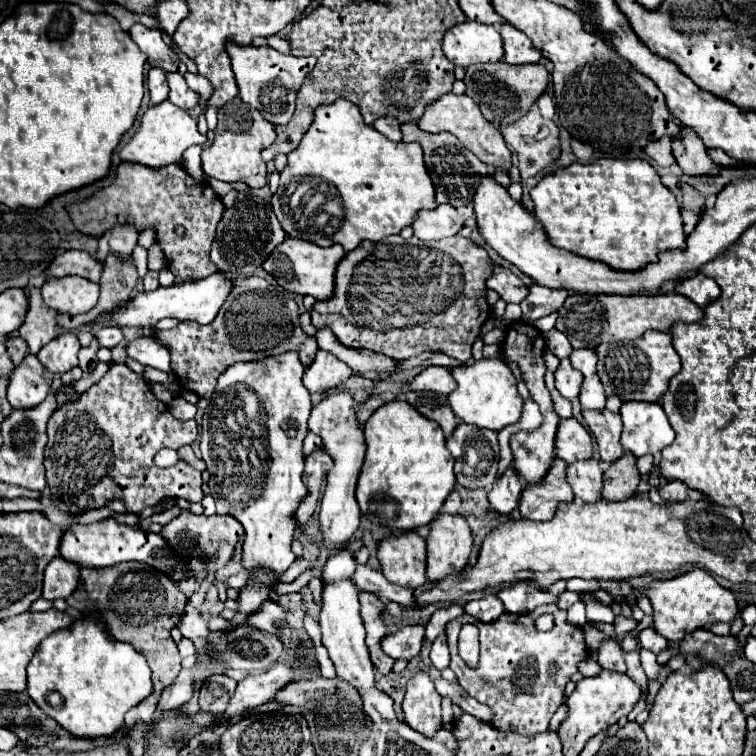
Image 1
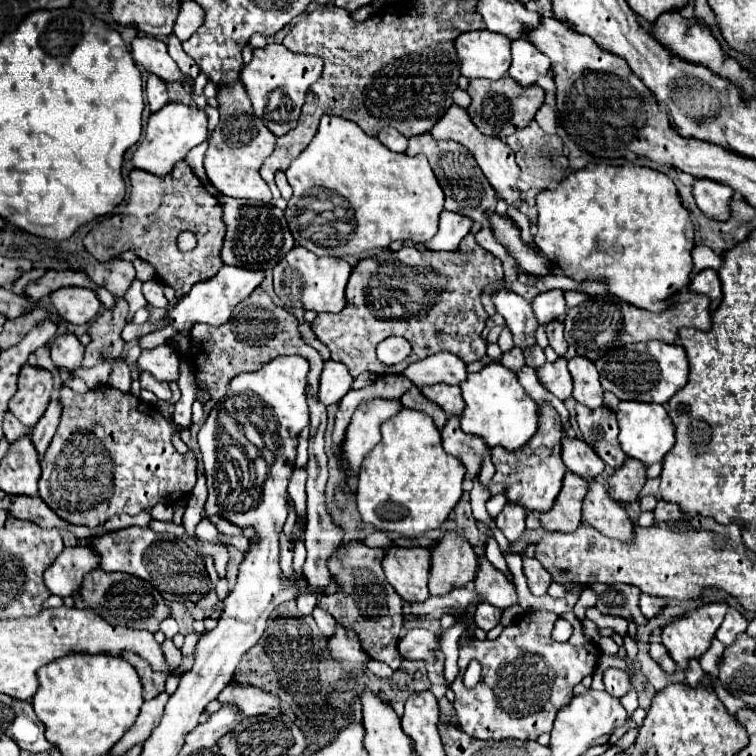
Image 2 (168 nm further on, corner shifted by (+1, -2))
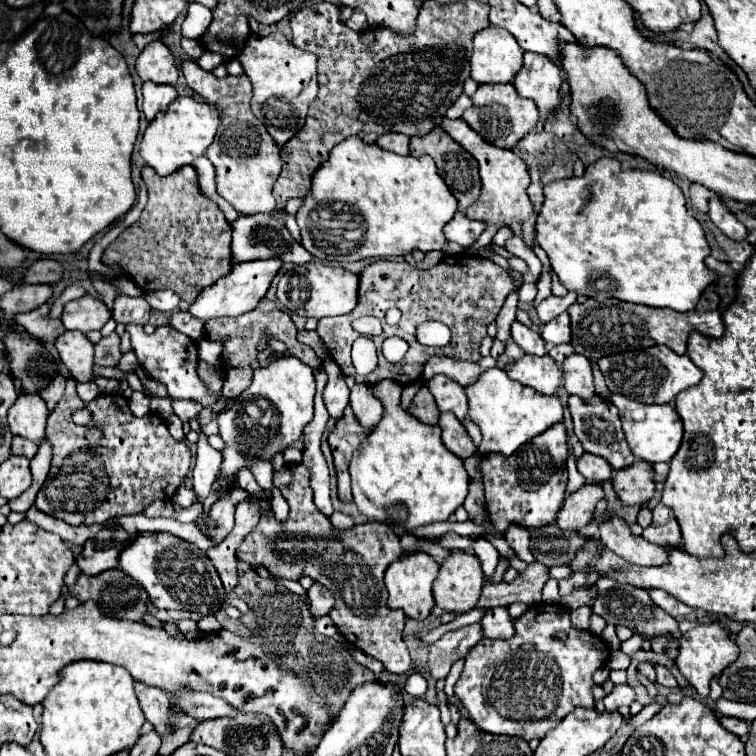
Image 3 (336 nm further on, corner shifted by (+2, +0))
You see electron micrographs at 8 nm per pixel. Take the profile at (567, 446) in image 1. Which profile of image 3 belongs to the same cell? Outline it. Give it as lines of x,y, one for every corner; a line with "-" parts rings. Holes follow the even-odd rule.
584,453
578,461
578,471
586,477
586,481
610,481
614,469
602,457

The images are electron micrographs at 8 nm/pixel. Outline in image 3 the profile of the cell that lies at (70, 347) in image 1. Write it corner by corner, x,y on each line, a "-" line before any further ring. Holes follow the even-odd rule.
66,331
56,341
56,351
60,355
60,361
68,367
70,375
78,383
94,381
94,345
92,341
80,333
80,331

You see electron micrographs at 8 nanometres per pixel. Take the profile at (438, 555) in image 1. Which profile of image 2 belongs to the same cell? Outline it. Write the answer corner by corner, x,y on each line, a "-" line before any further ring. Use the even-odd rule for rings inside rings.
445,531
443,537
431,549
429,591
431,595
443,595
455,587
465,587
475,579
477,557
467,539
457,531

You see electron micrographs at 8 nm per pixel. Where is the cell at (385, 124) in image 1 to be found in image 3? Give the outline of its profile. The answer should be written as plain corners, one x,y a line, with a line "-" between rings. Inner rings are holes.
386,133
386,135
382,135
376,141
376,145
382,147
382,149
386,149
386,151
398,153
398,155
410,155
408,141
410,141
408,135
402,135
402,133

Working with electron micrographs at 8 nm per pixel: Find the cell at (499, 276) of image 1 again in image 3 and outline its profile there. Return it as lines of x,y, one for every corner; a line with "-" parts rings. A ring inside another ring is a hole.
520,321
512,323
512,337
514,337
514,341
520,345
520,349
524,353
546,355
546,347
544,347
544,341
542,341
540,333
524,327

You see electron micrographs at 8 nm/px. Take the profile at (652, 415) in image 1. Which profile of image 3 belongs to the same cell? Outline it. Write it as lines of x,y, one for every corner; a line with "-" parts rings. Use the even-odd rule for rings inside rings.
616,393
610,395
610,401
620,409
620,419
626,433
626,441
638,459
644,459
654,465
658,461
670,461
674,457
674,453
680,447
684,427
682,427
680,415
676,413
672,405
644,405
640,401
632,401

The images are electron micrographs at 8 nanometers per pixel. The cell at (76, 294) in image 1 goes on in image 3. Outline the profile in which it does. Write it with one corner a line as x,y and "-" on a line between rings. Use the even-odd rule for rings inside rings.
86,295
82,299
66,303
62,313
62,323
68,331
78,329
82,333
88,333
88,329
100,331
110,317
112,311
100,299

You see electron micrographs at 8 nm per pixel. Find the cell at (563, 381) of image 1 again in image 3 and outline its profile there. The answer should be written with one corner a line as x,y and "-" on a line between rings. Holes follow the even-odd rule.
524,355
520,361
510,365
506,373
512,381
520,381
544,395
554,395
562,381
562,369
548,355

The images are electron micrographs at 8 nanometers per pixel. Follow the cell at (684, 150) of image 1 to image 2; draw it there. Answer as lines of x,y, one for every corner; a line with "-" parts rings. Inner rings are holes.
693,179
695,203
711,219
725,221
729,217
731,195
733,195
733,189
729,185
713,183
713,179

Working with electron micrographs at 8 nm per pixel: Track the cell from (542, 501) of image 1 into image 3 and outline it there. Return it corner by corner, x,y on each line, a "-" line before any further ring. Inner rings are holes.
582,485
574,495
566,497
556,525
560,529
568,529
568,531
578,531
580,527
588,525
594,519
594,511
596,505
604,499
604,491
598,485

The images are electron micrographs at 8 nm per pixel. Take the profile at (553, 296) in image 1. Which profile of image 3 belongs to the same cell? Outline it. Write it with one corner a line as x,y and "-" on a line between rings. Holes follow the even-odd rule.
572,291
572,293
566,293
564,297
554,297
554,295
550,295
548,299
544,299
544,301
536,307
536,313
538,313
540,321
542,321
542,323
548,323
550,319
558,317
560,313
564,313
564,311
576,301
576,297
578,297
578,295

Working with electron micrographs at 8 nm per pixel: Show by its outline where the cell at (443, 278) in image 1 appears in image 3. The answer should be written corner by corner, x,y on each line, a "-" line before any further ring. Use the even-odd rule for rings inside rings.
456,255
456,257
446,257
438,265
434,265
428,271
418,271
410,267
406,261
376,261
368,265
362,275
360,275
360,299
358,305
352,313
342,315
342,317
324,317
318,321
318,335
328,347
332,359
338,363
342,373
352,375
356,383
366,383
366,385
376,385
382,379
392,379
398,385
406,387
416,383
422,377
422,369
428,363
432,355
438,357
456,357
460,361
478,361
482,355
478,353
480,341
486,337
486,327
496,321
498,311
502,309
506,297
514,291
514,281
506,269
500,265
482,259
482,257
466,257
466,255
-
390,307
398,307
402,311
400,319
400,329
384,329
384,333
374,339
380,355
380,345
386,337
402,337
410,343
410,349
400,363
390,363
386,357
378,357
378,367
362,377
356,375
352,359
350,359
350,349
352,343
358,339
358,333
352,329
352,321
364,315
374,315
384,323
384,313
-
424,321
440,321
448,325
452,331
452,341
446,347
420,347
416,341
416,327

